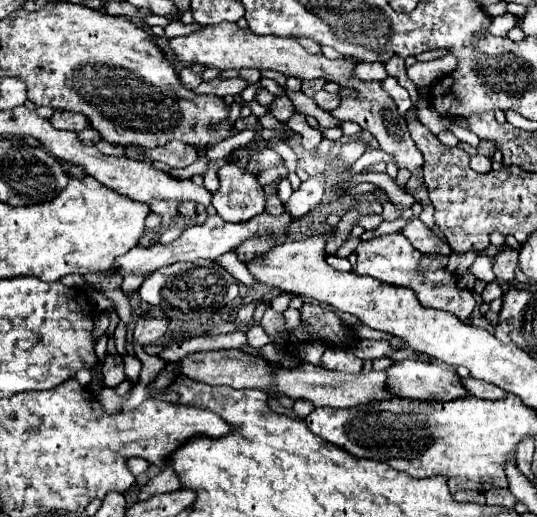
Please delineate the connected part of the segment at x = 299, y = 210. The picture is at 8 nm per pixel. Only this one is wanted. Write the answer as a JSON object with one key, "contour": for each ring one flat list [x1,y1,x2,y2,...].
{"contour":[[328,172,310,176,306,182,302,182,300,190,292,192,292,198,286,204,286,212,292,216,304,216,304,214,312,212,324,196,326,178,328,178]]}

